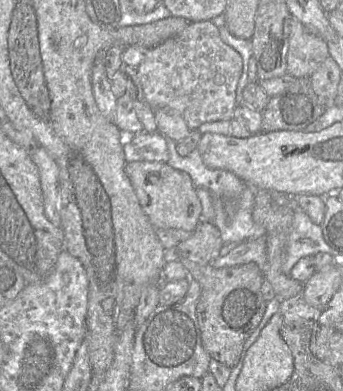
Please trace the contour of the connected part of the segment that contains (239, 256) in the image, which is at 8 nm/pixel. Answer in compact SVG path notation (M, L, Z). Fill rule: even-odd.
M263 236L240 243L228 254L218 256L210 264L214 268L225 268L255 263L263 272L266 259L266 238Z

